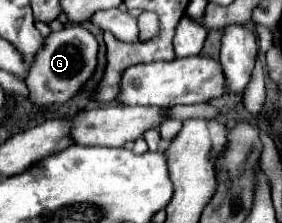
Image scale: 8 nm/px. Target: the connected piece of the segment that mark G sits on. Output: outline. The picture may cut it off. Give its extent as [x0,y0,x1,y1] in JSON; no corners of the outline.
[25,24,99,108]

